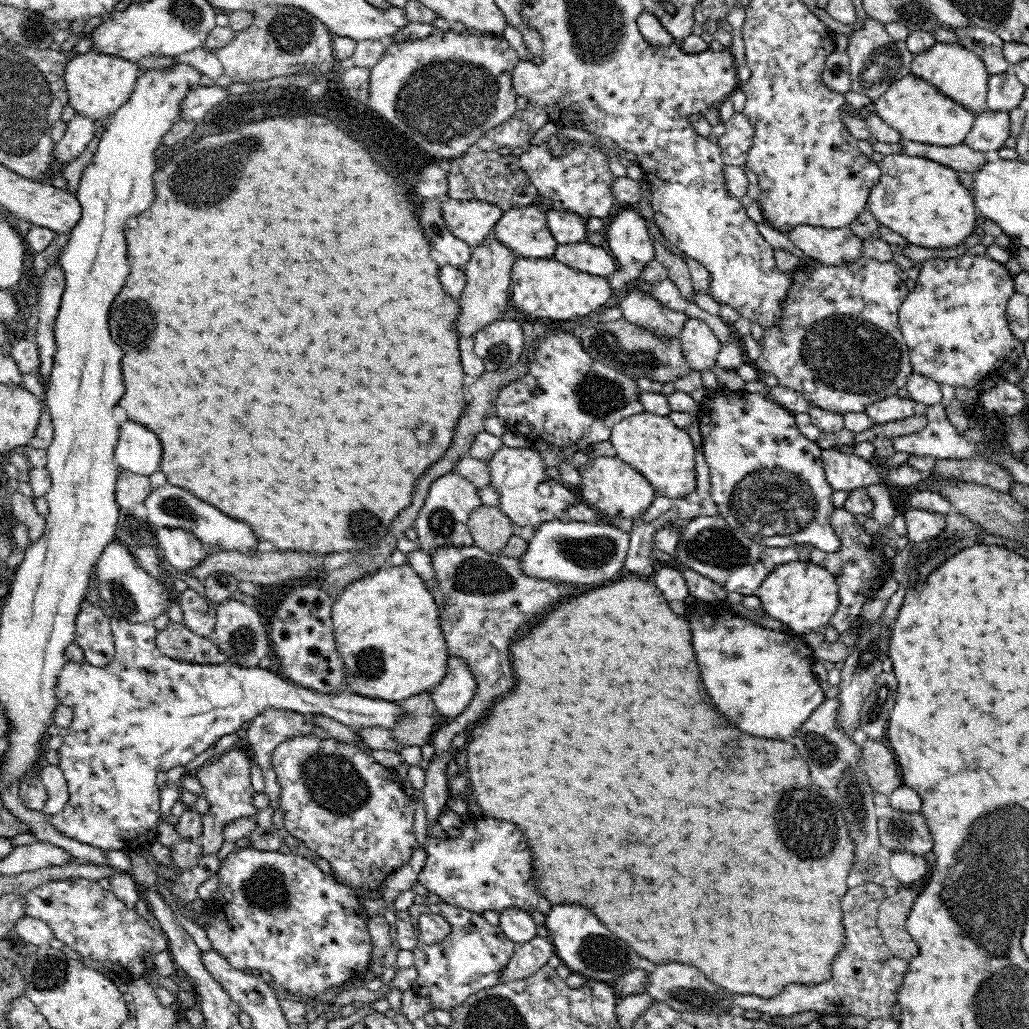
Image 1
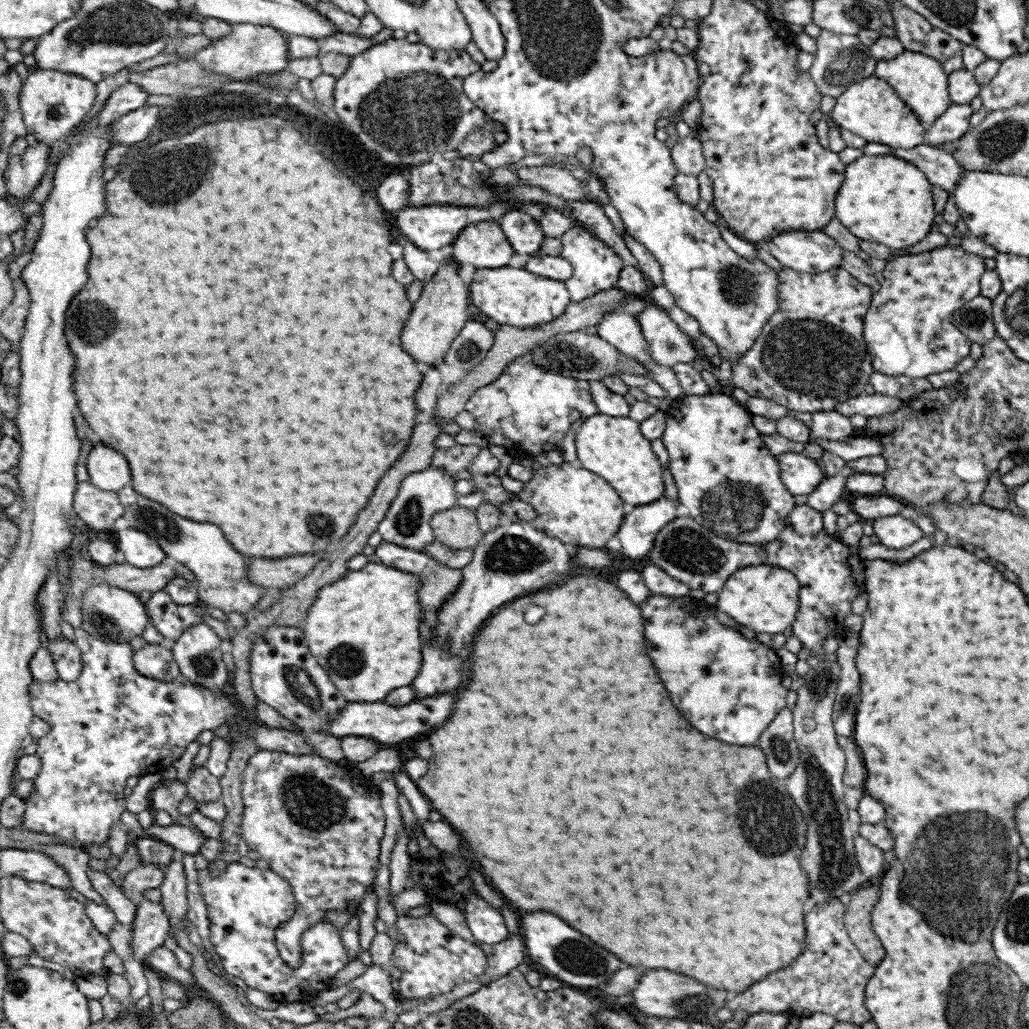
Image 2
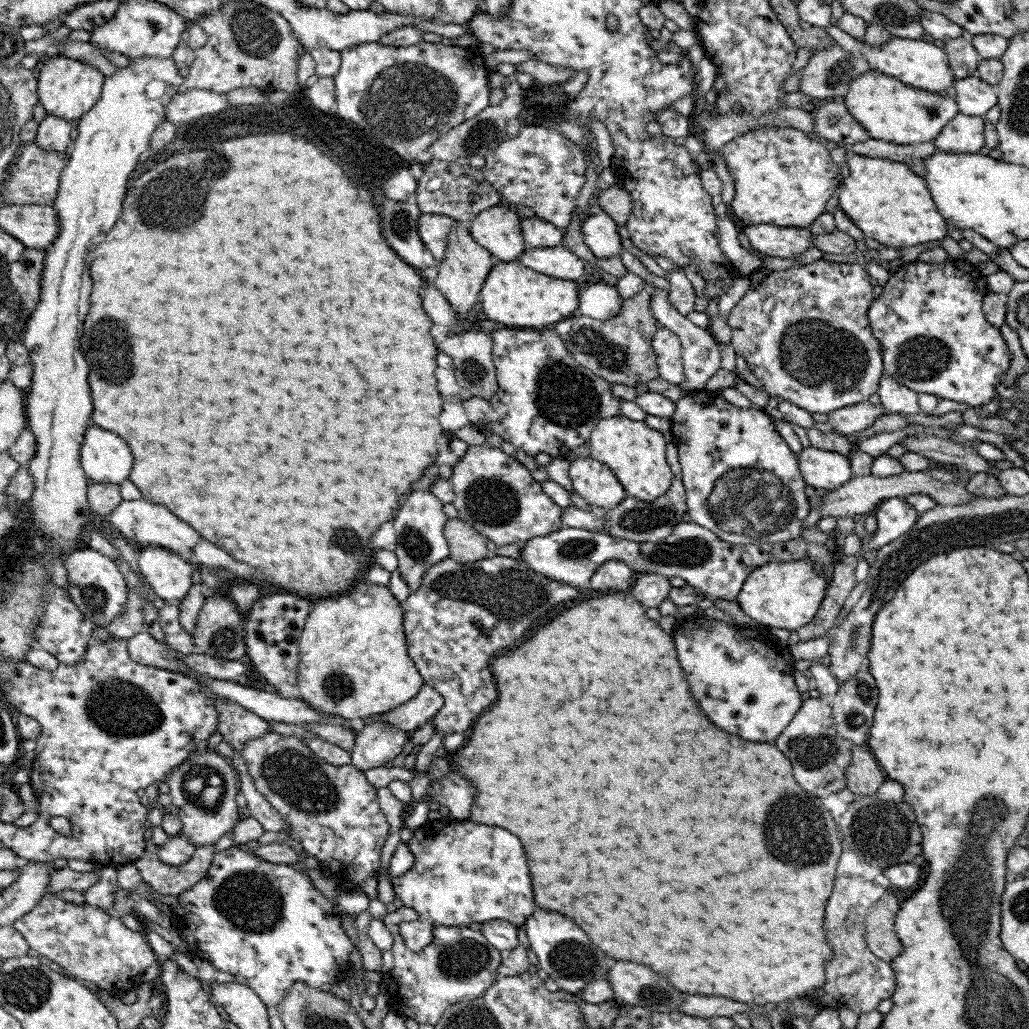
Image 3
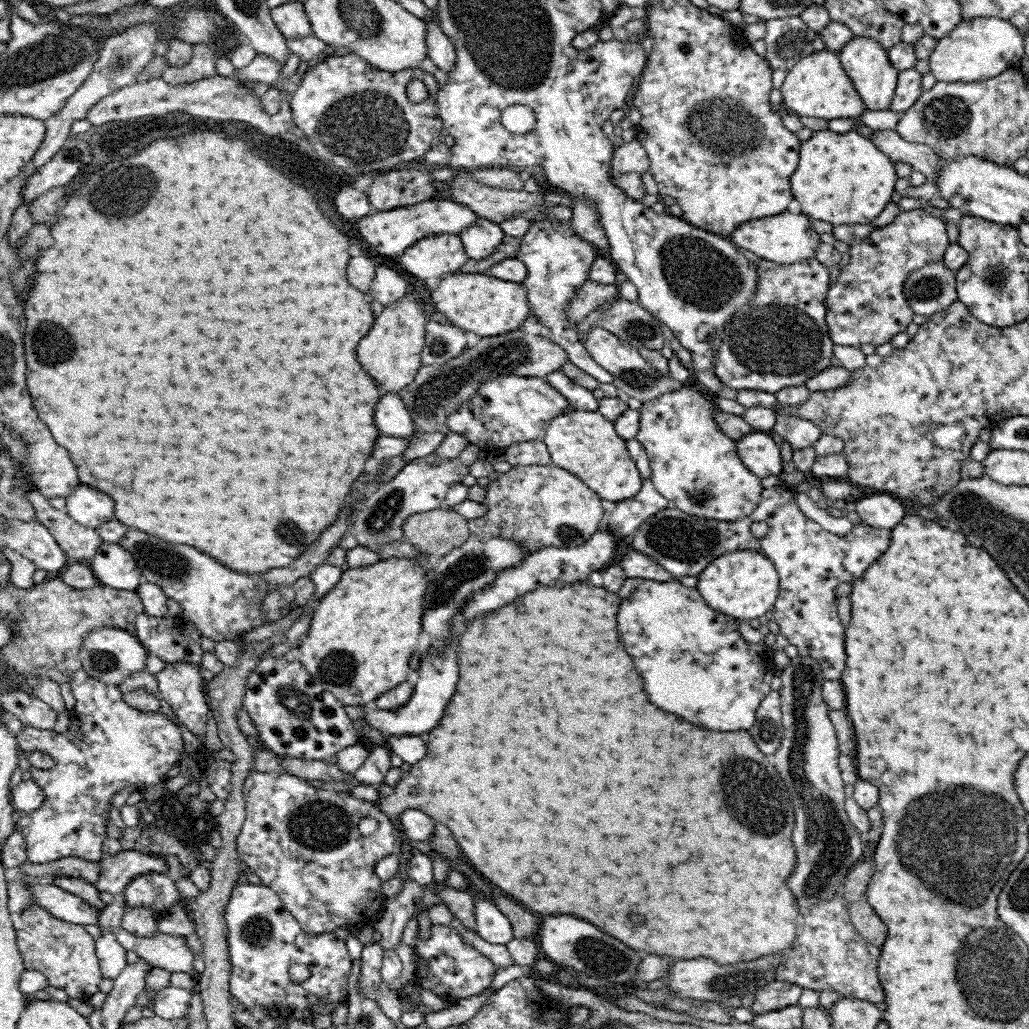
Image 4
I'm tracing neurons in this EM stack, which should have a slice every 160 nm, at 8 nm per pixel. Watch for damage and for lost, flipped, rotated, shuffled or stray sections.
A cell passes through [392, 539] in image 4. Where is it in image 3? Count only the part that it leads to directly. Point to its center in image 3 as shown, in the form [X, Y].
[422, 542]

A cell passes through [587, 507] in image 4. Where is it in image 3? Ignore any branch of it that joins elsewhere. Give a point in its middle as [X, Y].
[591, 481]

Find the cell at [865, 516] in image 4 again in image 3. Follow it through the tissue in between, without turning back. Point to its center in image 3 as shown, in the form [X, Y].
[893, 517]

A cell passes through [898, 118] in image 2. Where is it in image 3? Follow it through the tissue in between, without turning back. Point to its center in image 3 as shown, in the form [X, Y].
[892, 112]

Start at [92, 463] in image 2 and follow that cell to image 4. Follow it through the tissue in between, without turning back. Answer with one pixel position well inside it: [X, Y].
[92, 508]

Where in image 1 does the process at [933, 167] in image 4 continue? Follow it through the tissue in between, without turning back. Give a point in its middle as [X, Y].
[957, 158]

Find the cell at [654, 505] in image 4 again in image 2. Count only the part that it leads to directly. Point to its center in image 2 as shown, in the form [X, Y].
[636, 532]

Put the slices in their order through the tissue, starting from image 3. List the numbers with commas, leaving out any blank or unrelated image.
3, 1, 2, 4

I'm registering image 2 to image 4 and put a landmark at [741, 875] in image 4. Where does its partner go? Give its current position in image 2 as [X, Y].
[742, 892]

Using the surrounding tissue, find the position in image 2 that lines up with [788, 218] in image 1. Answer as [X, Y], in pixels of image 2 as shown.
[748, 219]

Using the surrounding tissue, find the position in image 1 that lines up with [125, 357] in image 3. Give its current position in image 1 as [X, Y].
[152, 341]

